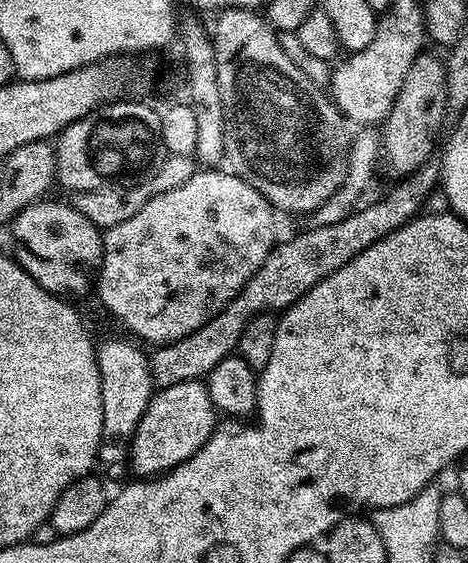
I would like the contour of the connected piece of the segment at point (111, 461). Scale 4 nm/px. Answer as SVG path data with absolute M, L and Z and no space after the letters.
M132 340L129 341L105 341L96 346L97 366L99 367L99 391L101 392L101 402L103 403L103 431L101 432L101 445L97 449L96 468L100 470L106 478L121 477L127 473L129 463L128 444L133 440L135 427L139 419L143 419L143 411L147 411L147 403L154 395L155 386L153 380L149 378L149 359L143 352L136 349L138 346Z

